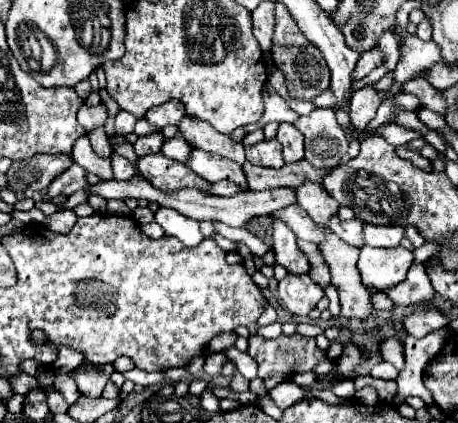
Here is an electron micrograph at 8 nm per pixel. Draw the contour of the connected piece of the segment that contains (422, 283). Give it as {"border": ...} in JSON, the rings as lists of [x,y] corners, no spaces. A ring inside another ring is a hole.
{"border":[[[414,265],[408,271],[408,279],[396,287],[388,287],[384,291],[394,305],[418,305],[418,303],[428,303],[434,299],[436,291],[424,271],[422,265]]]}

